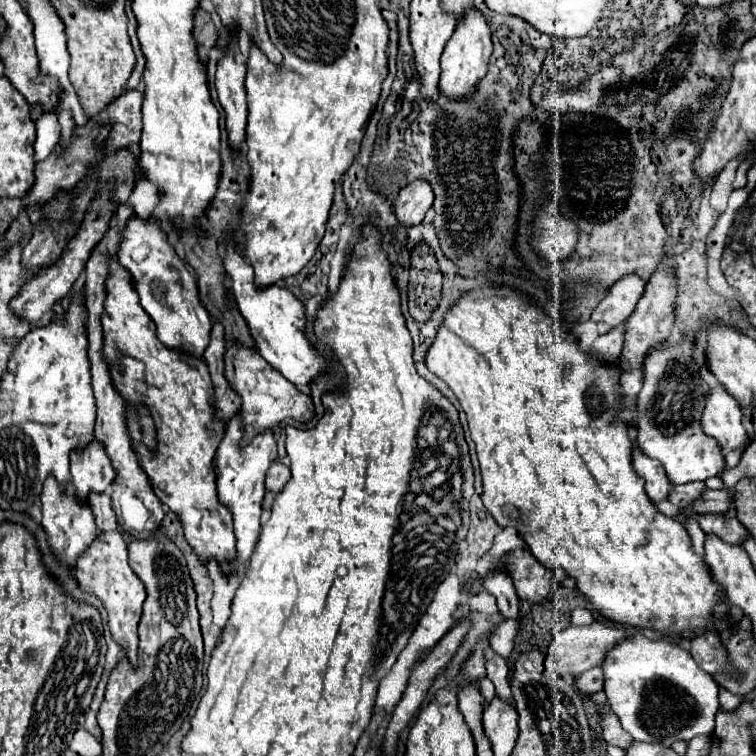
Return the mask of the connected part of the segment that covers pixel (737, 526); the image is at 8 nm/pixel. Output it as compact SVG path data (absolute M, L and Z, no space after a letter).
M706 514L698 516L698 524L704 530L704 534L714 534L718 538L724 538L724 542L732 546L742 546L742 542L750 536L748 530L736 518Z

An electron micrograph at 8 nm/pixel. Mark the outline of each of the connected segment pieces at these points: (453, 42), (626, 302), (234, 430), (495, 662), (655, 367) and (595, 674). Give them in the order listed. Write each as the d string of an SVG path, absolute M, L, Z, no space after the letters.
M478 8L464 10L452 38L444 46L440 90L450 98L466 98L468 94L472 94L476 82L482 80L486 74L490 54L492 54L492 30L490 24L486 22L486 16Z
M628 274L626 278L620 278L608 292L608 296L596 306L592 312L594 322L606 322L610 326L624 324L626 318L634 312L638 300L642 298L646 280Z
M236 414L230 422L228 422L228 430L224 434L222 444L216 450L216 476L218 476L218 496L220 502L226 504L232 510L234 516L234 532L236 532L236 548L238 548L238 556L230 568L230 572L238 572L244 564L244 560L248 560L254 552L254 546L258 542L260 536L260 516L262 516L262 500L264 500L264 476L266 470L270 468L270 464L278 458L278 444L276 444L276 436L272 430L264 430L262 434L256 434L246 446L242 446L242 416Z
M486 650L486 672L496 686L496 696L506 700L506 704L514 706L514 696L508 682L508 666L494 650Z
M682 340L678 344L664 342L662 346L656 346L654 352L646 356L644 362L644 386L640 394L636 396L636 406L638 406L638 448L642 454L648 458L656 458L670 480L670 484L688 484L694 480L706 480L710 476L720 476L726 470L722 450L714 442L714 438L706 436L700 424L702 418L702 408L706 408L706 392L704 392L704 382L698 382L700 374L696 372L696 364L692 362L692 352L696 350L694 340Z
M594 666L590 670L586 670L582 676L576 678L576 686L586 692L586 694L594 694L600 692L604 688L604 674L602 674L602 666Z

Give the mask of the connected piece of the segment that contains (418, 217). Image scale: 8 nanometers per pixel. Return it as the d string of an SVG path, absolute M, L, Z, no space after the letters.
M418 178L400 190L398 198L394 200L394 212L398 214L402 226L414 226L424 220L424 214L432 206L432 202L432 186L426 180Z

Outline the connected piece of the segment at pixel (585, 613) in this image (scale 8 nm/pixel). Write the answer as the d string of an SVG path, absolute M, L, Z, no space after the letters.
M577 607L571 613L571 623L574 625L588 625L590 620L592 620L590 616L592 616L590 610Z

